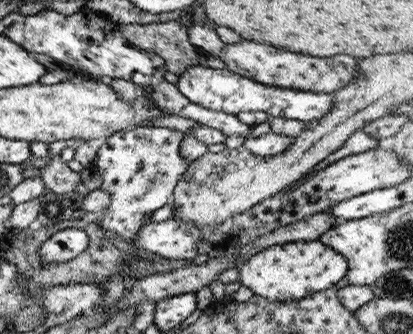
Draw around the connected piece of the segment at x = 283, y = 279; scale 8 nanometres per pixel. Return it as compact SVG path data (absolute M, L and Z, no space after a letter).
M320 240L296 241L276 244L248 257L238 267L239 282L246 285L255 295L268 301L300 301L312 293L334 288L348 273L346 257L330 249Z

